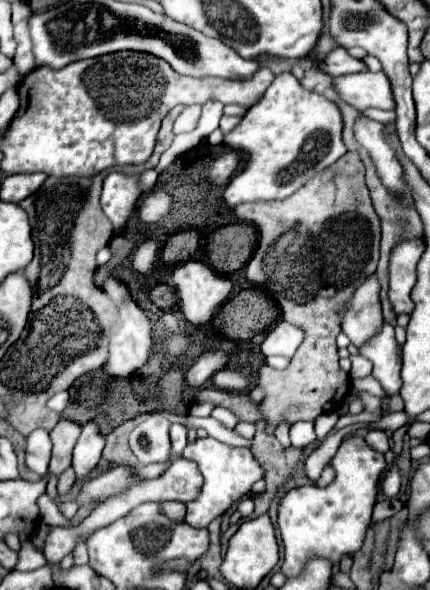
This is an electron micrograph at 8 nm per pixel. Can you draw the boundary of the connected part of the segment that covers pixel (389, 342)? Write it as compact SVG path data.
M384 324L380 334L360 348L360 354L372 360L372 376L382 384L386 396L396 396L400 392L400 368L402 368L402 350L394 338L394 326Z

